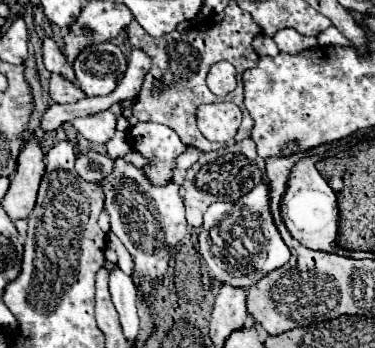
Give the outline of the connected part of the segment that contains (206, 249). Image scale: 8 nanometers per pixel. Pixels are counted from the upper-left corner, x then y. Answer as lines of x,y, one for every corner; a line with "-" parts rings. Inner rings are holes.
260,182
246,198
226,204
216,202
204,214
204,224
198,234
200,254
208,268
214,272
218,282
228,282
232,286
250,288
264,274
284,266
290,260
290,250
282,242
272,214
268,210
268,186
-
242,230
242,232
232,232

